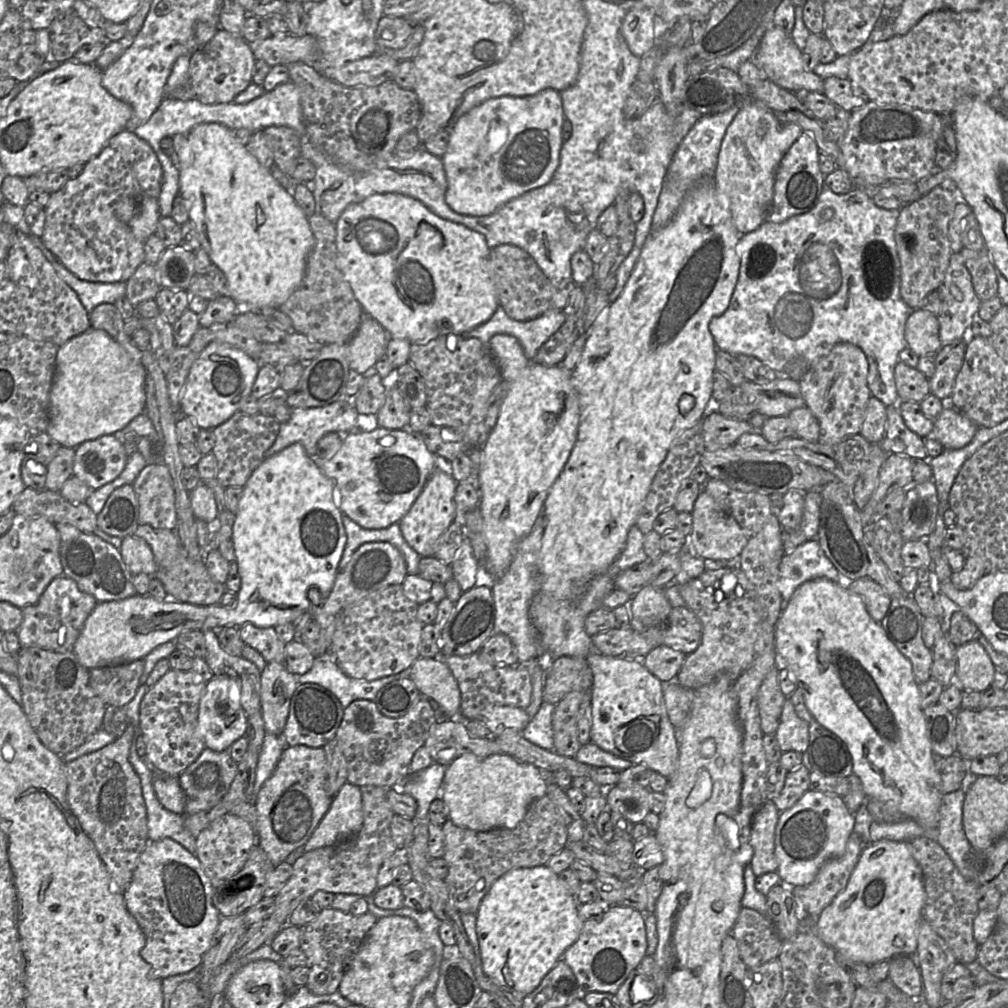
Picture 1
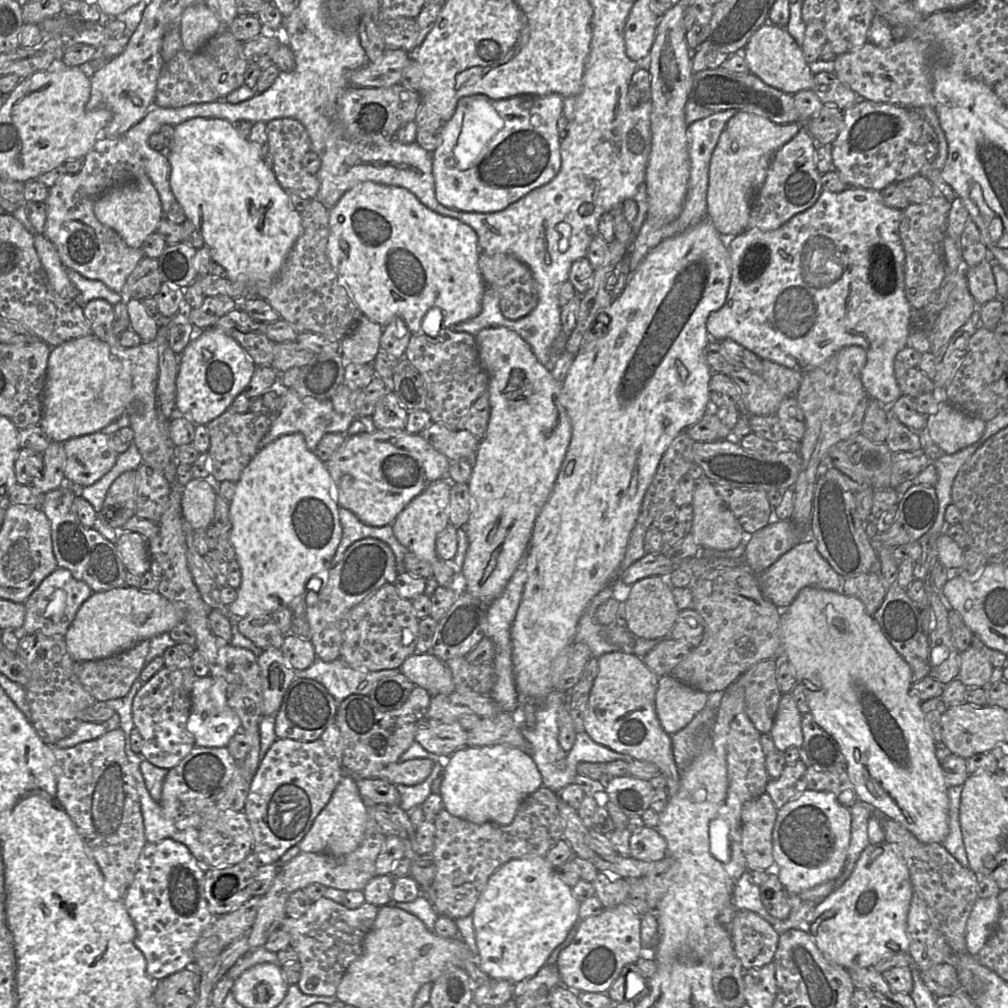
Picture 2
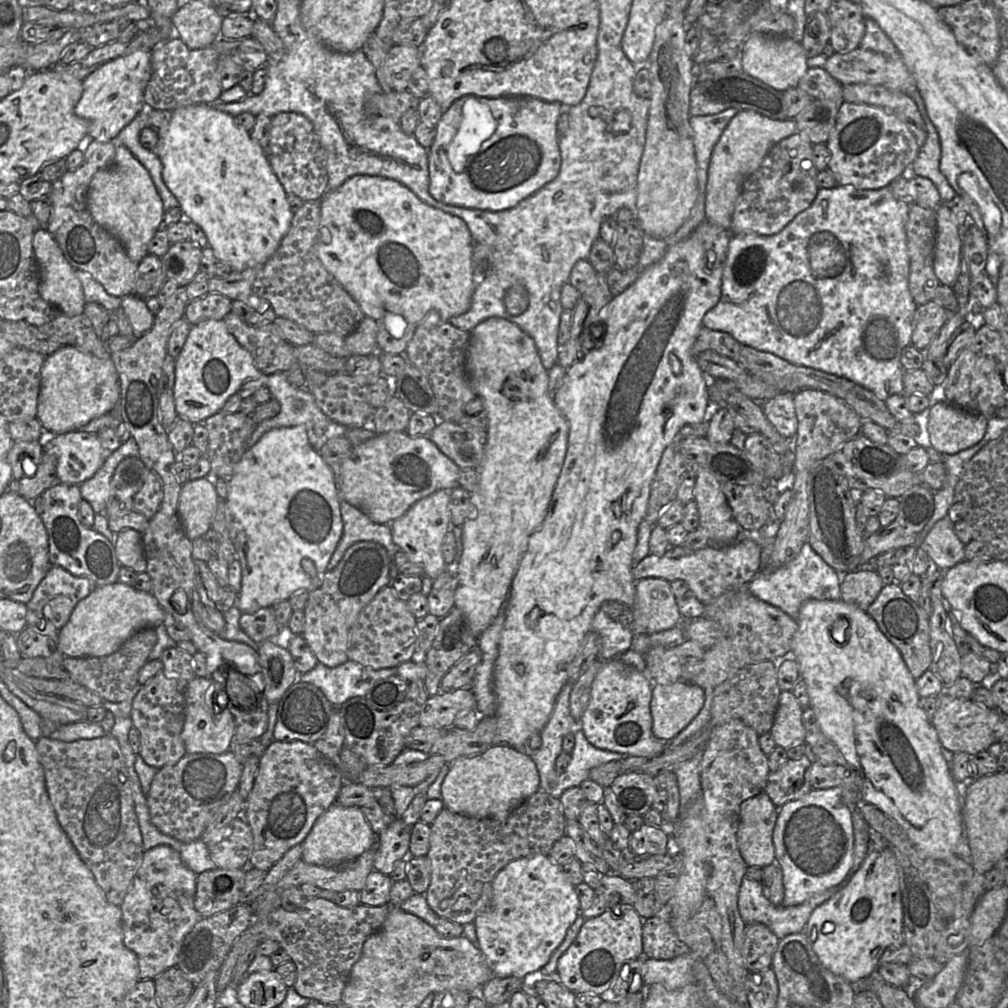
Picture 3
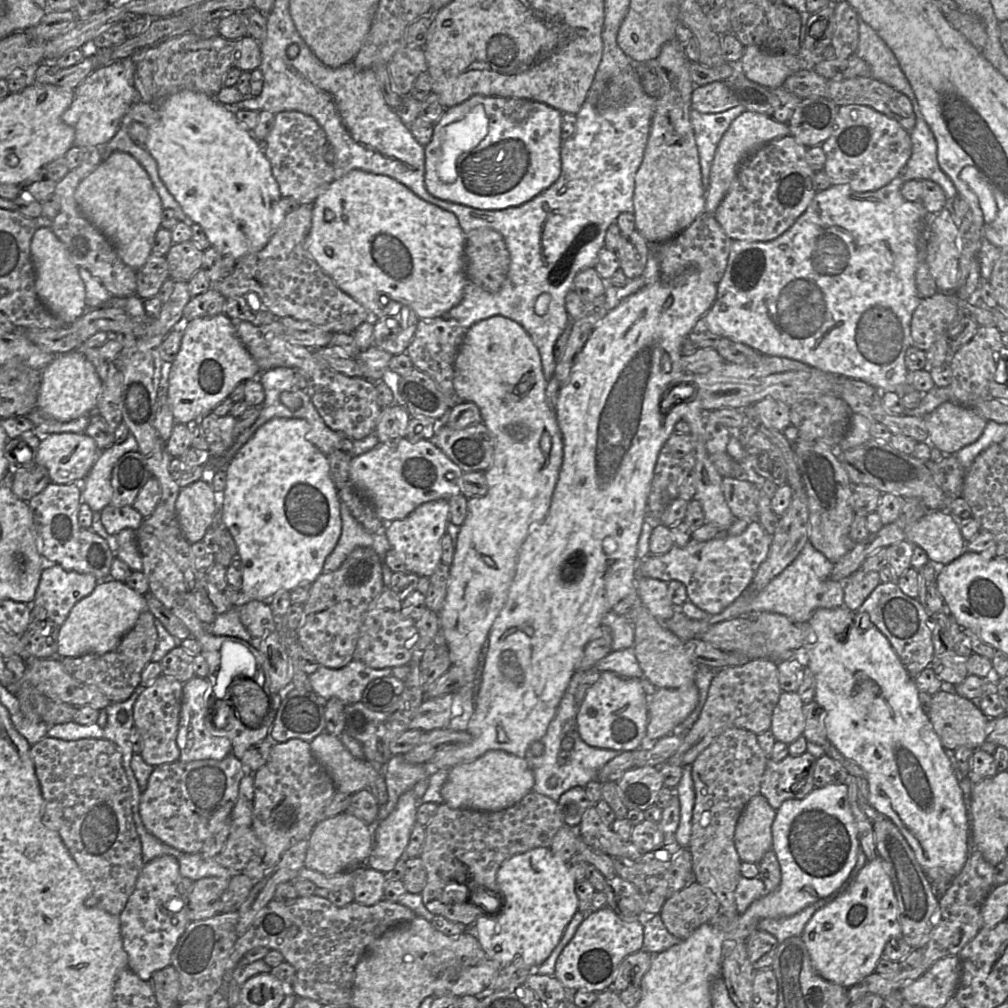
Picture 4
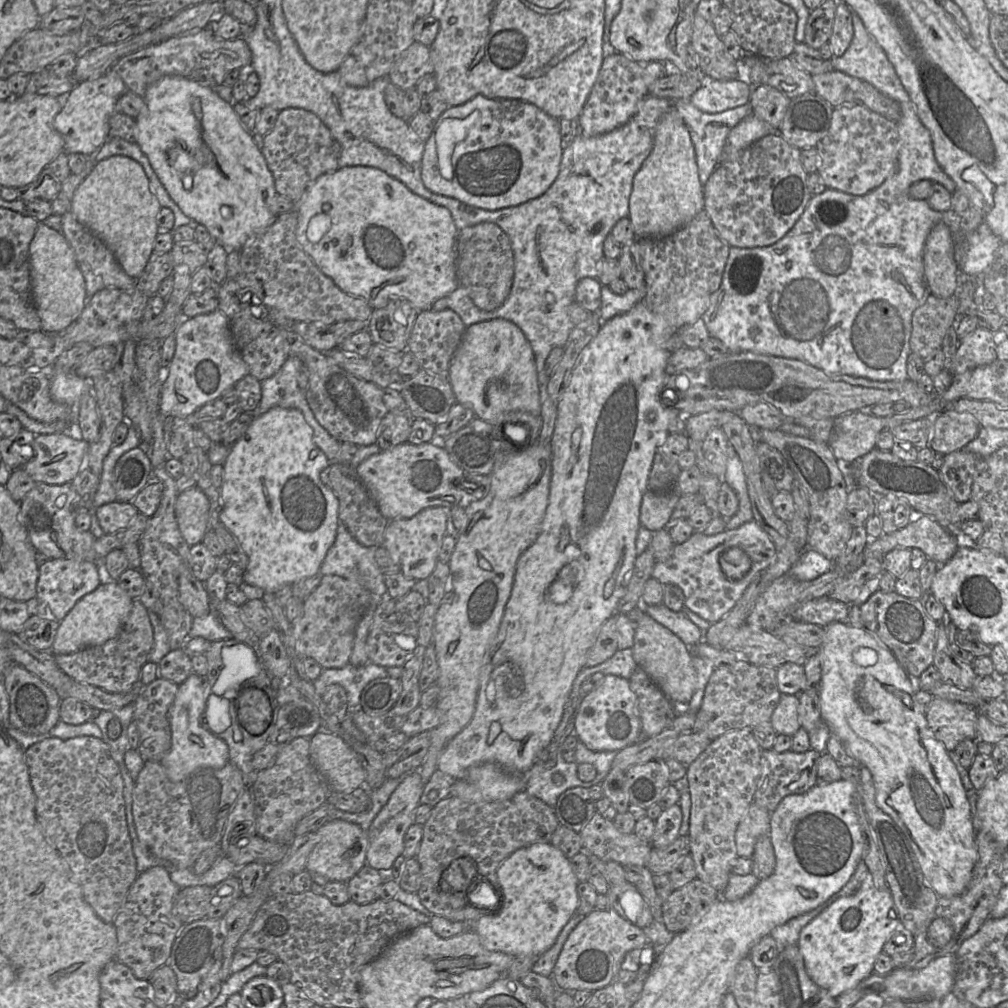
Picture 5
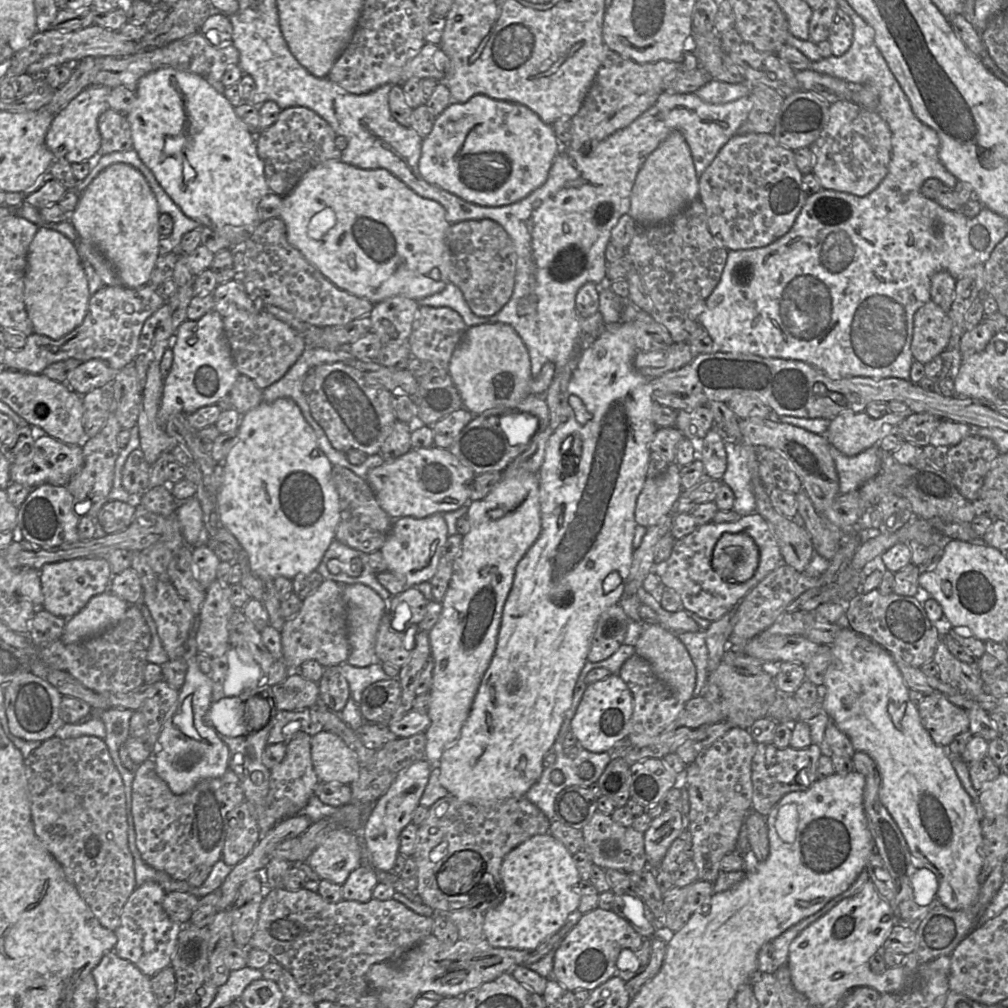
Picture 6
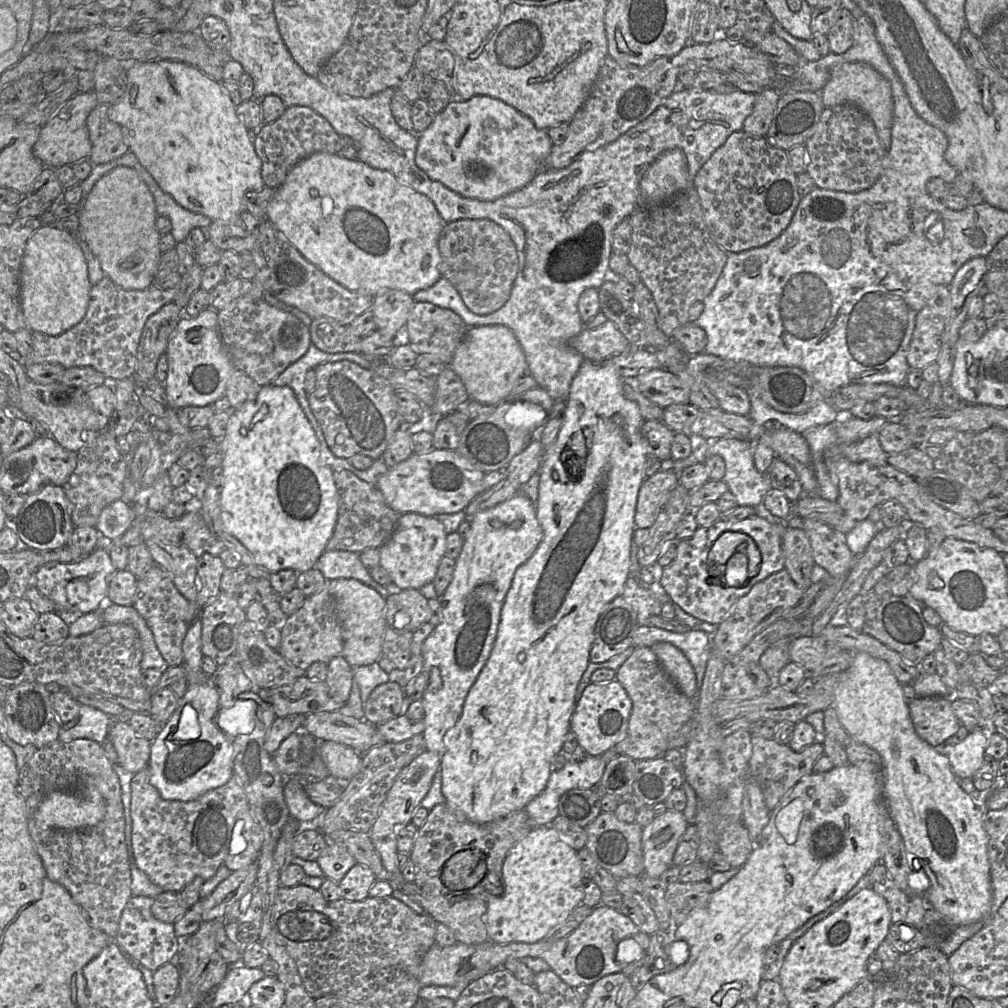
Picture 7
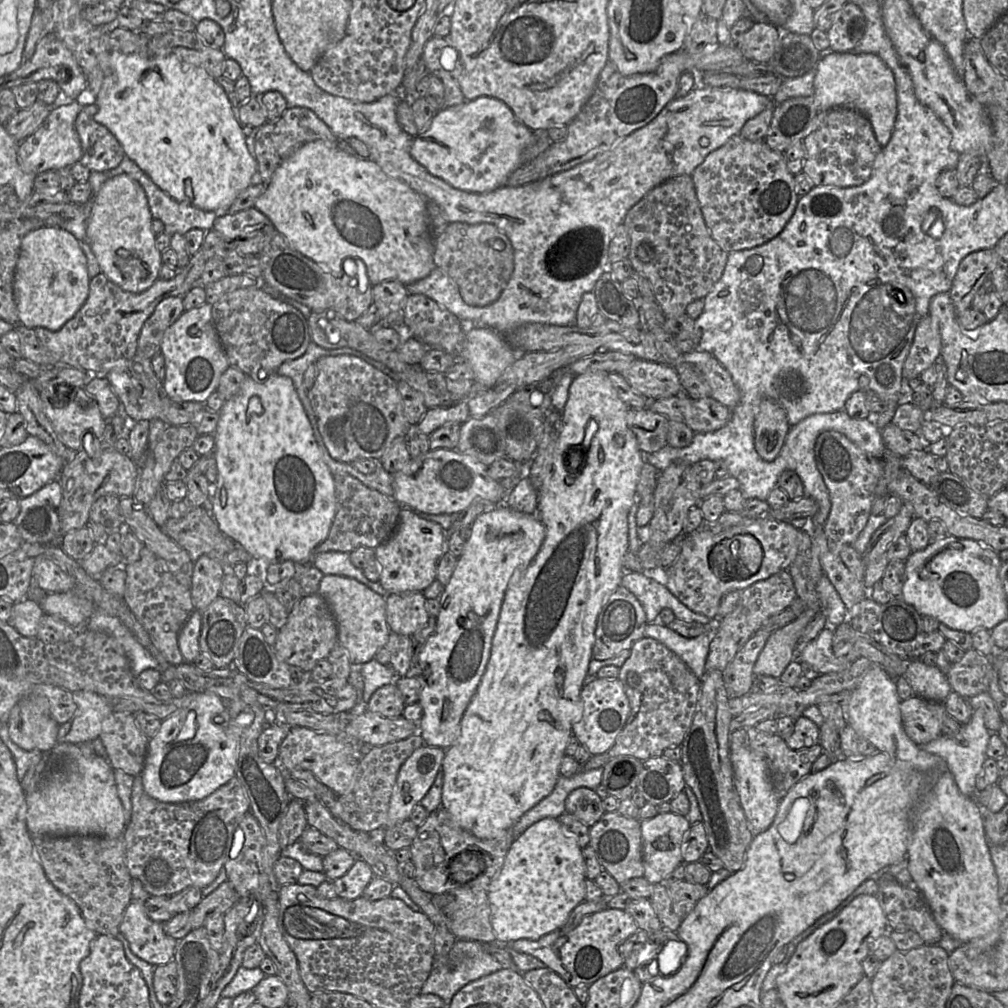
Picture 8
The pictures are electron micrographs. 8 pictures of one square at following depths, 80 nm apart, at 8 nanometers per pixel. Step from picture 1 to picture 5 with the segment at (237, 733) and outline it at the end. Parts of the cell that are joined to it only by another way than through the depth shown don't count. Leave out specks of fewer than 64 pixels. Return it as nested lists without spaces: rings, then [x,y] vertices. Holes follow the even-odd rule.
[[[194,672],[179,685],[174,702],[169,709],[171,747],[160,760],[160,764],[172,782],[182,781],[197,768],[221,769],[229,761],[226,742],[214,735],[205,724],[204,712],[210,693],[207,678]]]

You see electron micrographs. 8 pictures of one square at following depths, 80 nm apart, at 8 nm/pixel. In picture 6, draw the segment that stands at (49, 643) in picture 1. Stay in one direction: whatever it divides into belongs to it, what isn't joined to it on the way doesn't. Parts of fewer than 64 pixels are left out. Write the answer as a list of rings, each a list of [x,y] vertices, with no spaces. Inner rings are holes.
[[[80,558],[45,564],[40,570],[43,610],[63,619],[69,619],[82,610],[90,599],[110,587],[112,572],[105,558]]]

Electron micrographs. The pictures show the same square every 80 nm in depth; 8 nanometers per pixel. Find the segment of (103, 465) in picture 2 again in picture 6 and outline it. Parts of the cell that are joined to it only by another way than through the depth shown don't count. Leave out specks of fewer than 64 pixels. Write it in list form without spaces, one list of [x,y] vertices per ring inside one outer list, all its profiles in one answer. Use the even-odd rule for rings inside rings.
[[[49,435],[39,437],[34,441],[31,450],[16,458],[10,465],[10,480],[30,487],[41,484],[65,486],[79,471],[82,464],[82,446],[63,443]]]

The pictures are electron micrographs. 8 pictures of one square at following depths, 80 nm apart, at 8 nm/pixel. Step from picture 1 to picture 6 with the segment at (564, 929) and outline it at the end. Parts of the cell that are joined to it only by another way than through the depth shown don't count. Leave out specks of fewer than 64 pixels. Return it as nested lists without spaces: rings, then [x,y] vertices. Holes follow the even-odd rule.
[[[546,833],[532,836],[504,857],[500,867],[504,899],[484,914],[483,933],[491,946],[533,951],[560,930],[580,903],[580,877],[572,855]]]

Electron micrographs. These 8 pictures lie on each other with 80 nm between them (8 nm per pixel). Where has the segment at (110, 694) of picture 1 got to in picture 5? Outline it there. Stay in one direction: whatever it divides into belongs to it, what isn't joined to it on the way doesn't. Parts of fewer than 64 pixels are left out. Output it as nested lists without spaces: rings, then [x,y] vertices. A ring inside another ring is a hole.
[[[139,599],[133,600],[131,612],[119,634],[102,645],[84,648],[72,654],[56,654],[57,666],[78,683],[101,688],[115,694],[125,694],[140,684],[142,667],[148,662],[154,645],[153,627],[148,610]]]

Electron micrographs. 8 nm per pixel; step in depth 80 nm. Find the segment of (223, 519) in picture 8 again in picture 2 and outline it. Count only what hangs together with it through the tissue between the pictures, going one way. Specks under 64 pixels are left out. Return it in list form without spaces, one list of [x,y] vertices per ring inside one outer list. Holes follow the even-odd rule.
[[[299,432],[286,434],[258,450],[235,484],[234,496],[229,503],[230,542],[240,565],[241,584],[237,589],[237,599],[231,605],[214,610],[238,618],[253,612],[273,613],[281,607],[288,607],[299,596],[306,597],[306,584],[313,576],[320,577],[325,584],[343,535],[340,506],[325,463],[308,450],[304,435]]]

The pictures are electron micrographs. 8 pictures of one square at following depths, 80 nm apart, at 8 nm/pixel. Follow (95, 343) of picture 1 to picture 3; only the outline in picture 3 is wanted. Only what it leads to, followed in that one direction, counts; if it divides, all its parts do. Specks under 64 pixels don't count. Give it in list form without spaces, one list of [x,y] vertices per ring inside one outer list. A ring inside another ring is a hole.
[[[61,346],[46,357],[41,369],[37,419],[53,434],[78,431],[92,419],[108,414],[119,398],[119,376],[111,359],[100,359],[73,346]]]

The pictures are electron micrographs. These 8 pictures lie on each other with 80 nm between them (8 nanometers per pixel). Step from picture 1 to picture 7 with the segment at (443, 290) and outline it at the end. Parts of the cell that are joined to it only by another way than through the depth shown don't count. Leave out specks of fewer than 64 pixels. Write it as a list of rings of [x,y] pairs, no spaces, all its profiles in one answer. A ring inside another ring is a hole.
[[[324,152],[310,155],[295,165],[288,173],[283,184],[275,189],[275,196],[266,207],[266,216],[308,262],[351,291],[374,297],[382,290],[398,289],[414,295],[421,289],[431,287],[442,277],[439,271],[440,252],[438,241],[446,223],[434,203],[427,196],[400,183],[390,172],[373,168],[360,160],[352,160],[340,154]]]

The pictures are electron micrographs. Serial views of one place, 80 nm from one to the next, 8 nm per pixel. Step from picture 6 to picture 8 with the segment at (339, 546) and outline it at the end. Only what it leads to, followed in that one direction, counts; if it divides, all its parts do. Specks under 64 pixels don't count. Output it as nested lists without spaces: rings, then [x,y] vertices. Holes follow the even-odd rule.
[[[329,551],[319,553],[313,558],[312,565],[324,575],[340,575],[355,578],[377,592],[385,600],[389,596],[389,592],[379,582],[369,580],[362,570],[353,565],[348,552]]]

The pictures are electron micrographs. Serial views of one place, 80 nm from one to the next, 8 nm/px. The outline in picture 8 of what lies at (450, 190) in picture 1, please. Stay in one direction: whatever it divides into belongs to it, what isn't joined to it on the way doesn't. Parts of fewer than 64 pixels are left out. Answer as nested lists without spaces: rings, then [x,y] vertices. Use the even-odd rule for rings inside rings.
[[[481,96],[452,107],[442,108],[433,117],[428,129],[414,137],[410,153],[432,175],[454,188],[485,193],[506,186],[512,172],[523,165],[522,153],[534,141],[534,131],[522,123],[503,101]]]

